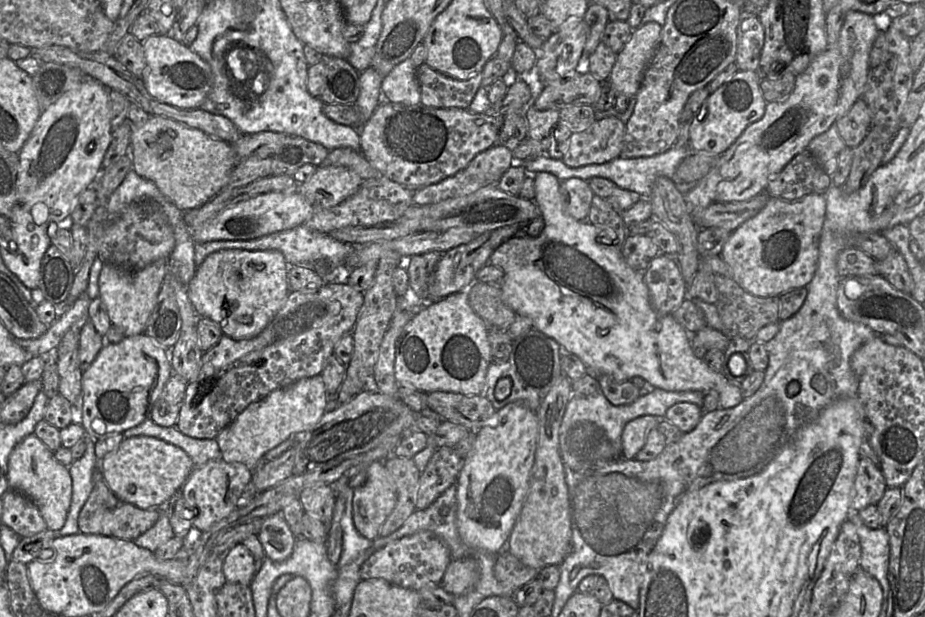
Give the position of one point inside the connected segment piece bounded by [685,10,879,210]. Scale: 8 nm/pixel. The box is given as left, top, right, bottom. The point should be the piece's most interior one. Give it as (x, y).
(835, 79)

